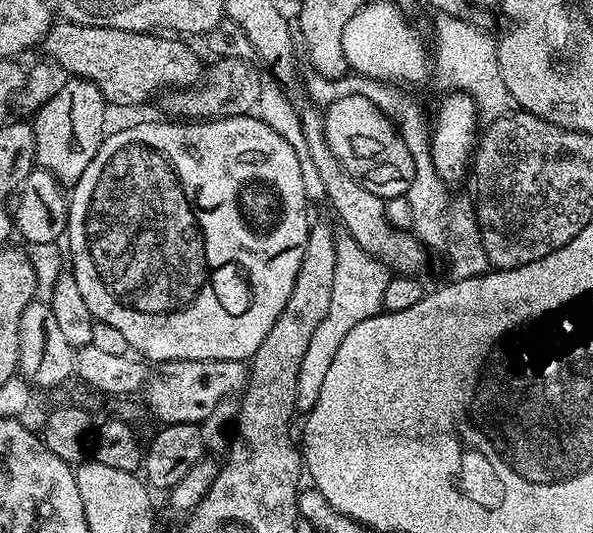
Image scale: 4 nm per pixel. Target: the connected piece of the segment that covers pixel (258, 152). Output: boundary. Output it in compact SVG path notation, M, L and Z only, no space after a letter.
M256 114L199 122L177 122L172 118L160 120L144 120L141 124L132 124L117 132L109 131L98 154L94 154L94 159L90 161L90 166L82 170L82 178L71 185L66 229L66 252L69 257L72 255L70 271L78 282L82 299L90 309L93 320L115 326L126 338L129 349L145 361L251 361L258 346L262 346L262 338L270 334L270 326L278 322L278 314L282 314L282 306L286 306L286 298L290 298L290 290L294 290L294 278L298 276L298 266L302 264L310 219L309 197L303 190L298 157L290 143Z

